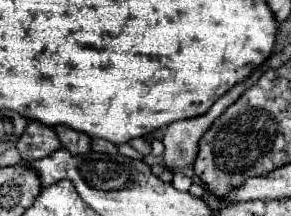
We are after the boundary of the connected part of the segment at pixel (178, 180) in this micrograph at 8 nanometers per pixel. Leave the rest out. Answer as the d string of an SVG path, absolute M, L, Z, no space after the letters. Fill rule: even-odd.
M181 171L175 172L173 179L172 179L172 185L179 191L188 191L191 185L193 184L193 181L190 177L186 176Z

